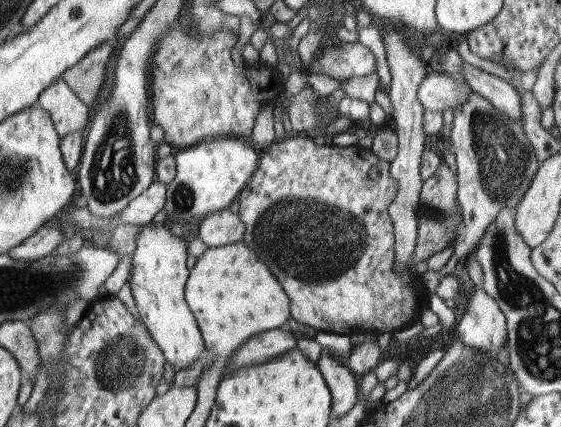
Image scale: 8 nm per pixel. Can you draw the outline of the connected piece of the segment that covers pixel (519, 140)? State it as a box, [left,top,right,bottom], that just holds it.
[445,89,539,273]

